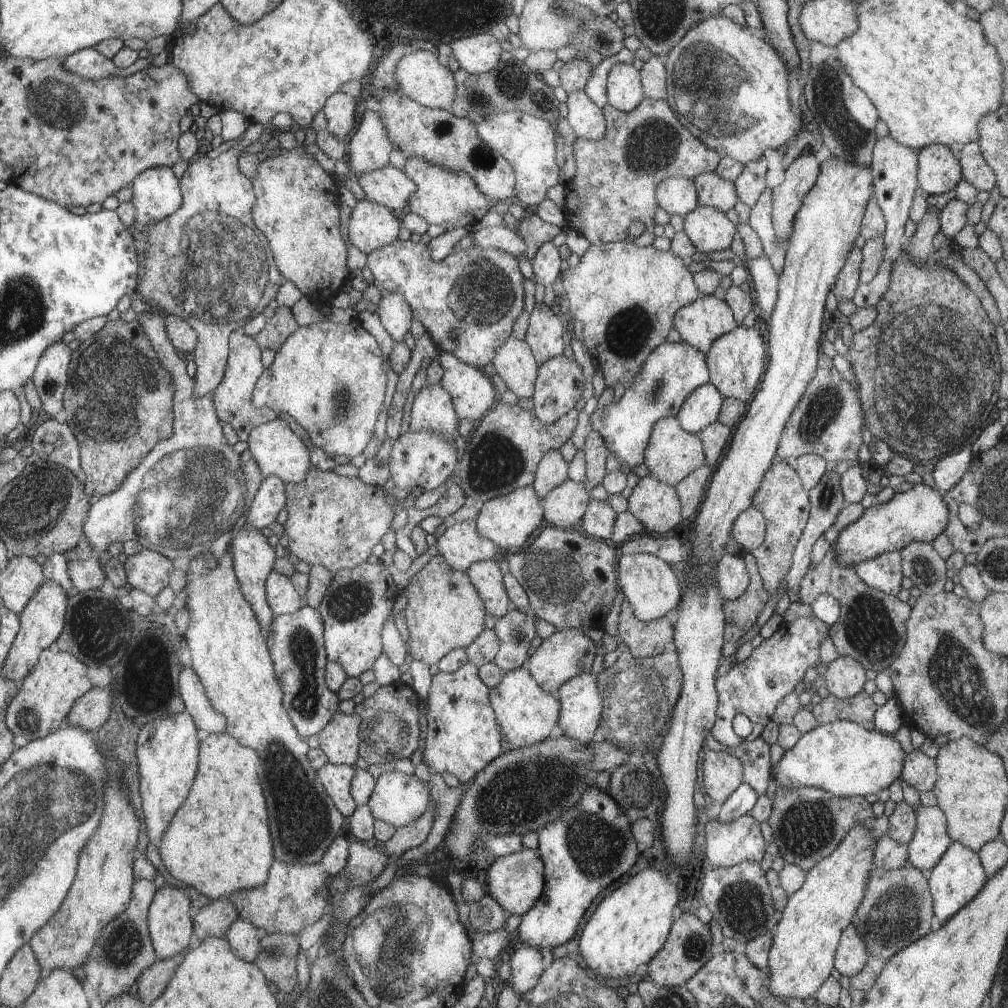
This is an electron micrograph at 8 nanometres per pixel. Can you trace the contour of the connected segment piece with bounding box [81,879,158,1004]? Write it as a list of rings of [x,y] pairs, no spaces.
[[[139,879],[132,890],[133,899],[117,919],[101,929],[97,943],[91,951],[90,958],[81,967],[86,973],[86,981],[98,994],[102,1004],[110,1003],[118,996],[133,990],[140,977],[158,962],[155,948],[152,945],[149,928],[149,907],[152,905],[156,886],[154,882]]]

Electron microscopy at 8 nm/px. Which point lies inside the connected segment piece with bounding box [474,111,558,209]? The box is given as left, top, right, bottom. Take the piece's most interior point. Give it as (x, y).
(527, 143)

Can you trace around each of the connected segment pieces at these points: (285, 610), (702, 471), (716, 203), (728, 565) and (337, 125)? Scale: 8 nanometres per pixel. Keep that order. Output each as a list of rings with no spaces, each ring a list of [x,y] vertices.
[[[276,570],[269,576],[265,589],[268,591],[269,605],[276,616],[296,613],[302,609],[302,598],[298,590],[294,590],[290,578]]]
[[[704,464],[674,487],[681,503],[682,519],[688,519],[698,512],[702,500],[705,500],[704,494],[707,494],[706,488],[708,482],[711,482],[712,472],[712,467]]]
[[[703,173],[694,179],[699,194],[699,204],[728,212],[740,201],[736,184],[716,173]]]
[[[724,554],[715,564],[716,584],[726,602],[740,599],[749,589],[751,576],[740,554]]]
[[[338,92],[327,101],[322,110],[323,116],[327,121],[327,132],[344,139],[356,126],[356,104],[358,99],[351,95]]]

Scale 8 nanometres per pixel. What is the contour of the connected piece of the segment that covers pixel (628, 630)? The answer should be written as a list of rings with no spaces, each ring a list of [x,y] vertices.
[[[626,599],[622,602],[618,634],[618,640],[628,647],[632,657],[637,658],[660,655],[664,646],[676,635],[666,615],[652,621],[640,621]]]

